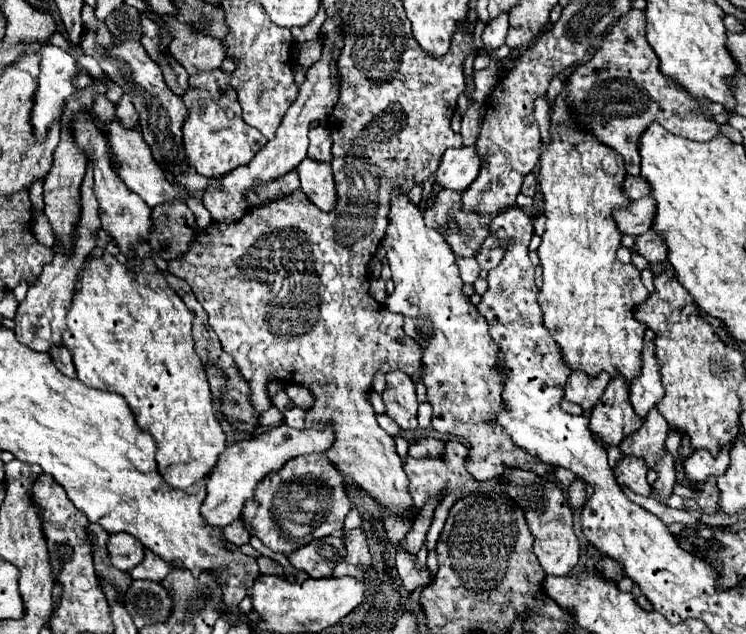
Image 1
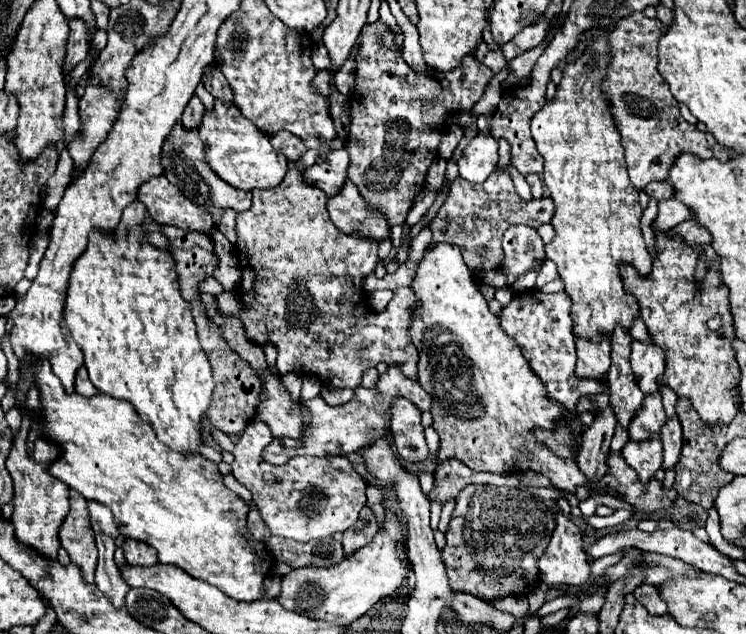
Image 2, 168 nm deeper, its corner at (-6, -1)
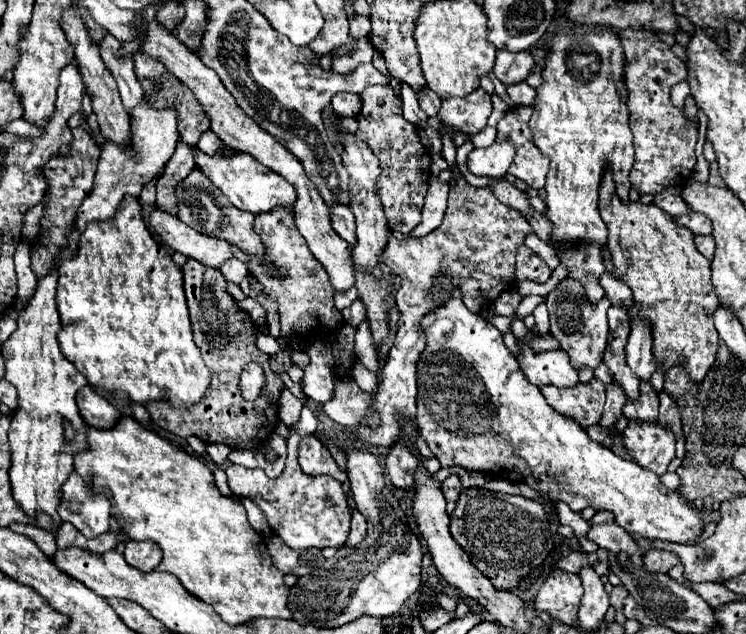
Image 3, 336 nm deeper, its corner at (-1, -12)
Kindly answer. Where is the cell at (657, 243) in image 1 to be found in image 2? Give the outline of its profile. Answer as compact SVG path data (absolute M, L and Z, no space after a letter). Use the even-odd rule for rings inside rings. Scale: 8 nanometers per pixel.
M694 219L670 229L670 235L680 235L682 239L686 239L688 245L708 245L712 241L710 231L704 225L698 225L698 221Z

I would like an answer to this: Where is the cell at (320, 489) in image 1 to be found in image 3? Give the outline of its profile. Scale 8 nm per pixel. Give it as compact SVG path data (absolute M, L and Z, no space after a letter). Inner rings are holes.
M289 438L289 456L285 470L277 478L267 478L261 468L227 466L227 480L233 494L253 500L265 514L269 528L293 550L307 548L341 548L349 534L351 510L347 506L347 494L339 480L331 476L309 476L297 464L297 440Z

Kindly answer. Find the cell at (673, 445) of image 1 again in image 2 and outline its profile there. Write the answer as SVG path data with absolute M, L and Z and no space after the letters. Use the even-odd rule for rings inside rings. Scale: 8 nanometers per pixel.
M662 385L662 387L660 387L660 395L662 395L662 403L664 403L666 415L668 415L668 417L676 415L676 411L674 411L674 405L676 405L676 393L674 393L668 385Z

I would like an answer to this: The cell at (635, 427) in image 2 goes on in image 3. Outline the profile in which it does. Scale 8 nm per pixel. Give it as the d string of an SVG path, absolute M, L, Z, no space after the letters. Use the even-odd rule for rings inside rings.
M641 384L641 396L633 404L625 404L623 416L627 420L635 422L657 422L657 408L659 408L659 398L657 392L651 388L651 384Z

